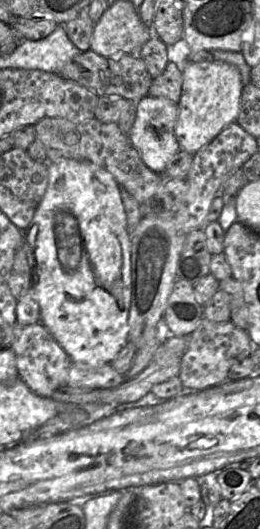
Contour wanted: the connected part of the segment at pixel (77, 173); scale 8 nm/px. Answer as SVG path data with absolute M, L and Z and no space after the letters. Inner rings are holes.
M64 159L48 163L48 185L38 204L29 226L23 231L23 246L30 267L30 288L40 307L40 323L50 332L73 363L85 363L97 367L110 362L128 342L129 307L131 299L131 242L127 219L119 193L119 184L104 168L86 161Z

